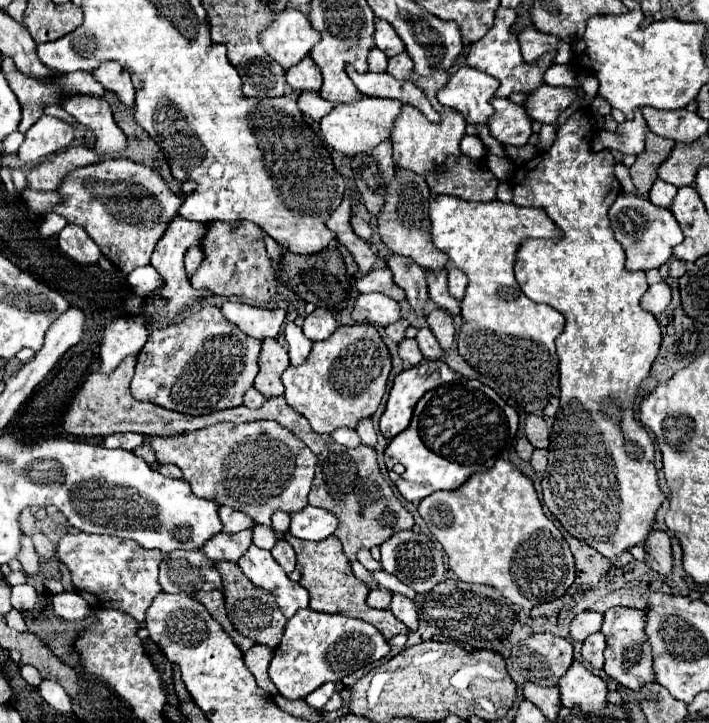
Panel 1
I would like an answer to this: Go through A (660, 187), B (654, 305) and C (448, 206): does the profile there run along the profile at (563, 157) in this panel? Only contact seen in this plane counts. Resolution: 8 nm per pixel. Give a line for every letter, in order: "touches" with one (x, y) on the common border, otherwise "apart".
A: apart
B: touches (642, 307)
C: touches (533, 299)

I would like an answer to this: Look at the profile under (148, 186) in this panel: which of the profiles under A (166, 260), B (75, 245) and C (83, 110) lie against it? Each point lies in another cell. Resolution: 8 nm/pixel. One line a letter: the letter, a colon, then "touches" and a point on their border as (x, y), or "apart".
A: touches (161, 237)
B: touches (88, 235)
C: touches (112, 156)

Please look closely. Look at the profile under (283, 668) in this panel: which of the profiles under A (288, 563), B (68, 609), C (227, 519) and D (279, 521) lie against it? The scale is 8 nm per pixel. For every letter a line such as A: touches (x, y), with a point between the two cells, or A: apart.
A: apart
B: apart
C: apart
D: apart

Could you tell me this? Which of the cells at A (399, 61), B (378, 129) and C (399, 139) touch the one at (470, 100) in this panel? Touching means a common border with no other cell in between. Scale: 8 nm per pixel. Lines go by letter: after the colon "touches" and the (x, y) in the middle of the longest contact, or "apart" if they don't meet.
A: apart
B: apart
C: touches (446, 105)

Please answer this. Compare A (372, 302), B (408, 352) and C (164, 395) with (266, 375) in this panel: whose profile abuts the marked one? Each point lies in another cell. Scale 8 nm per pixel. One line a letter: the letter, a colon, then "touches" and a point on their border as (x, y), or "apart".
A: apart
B: apart
C: touches (258, 363)

